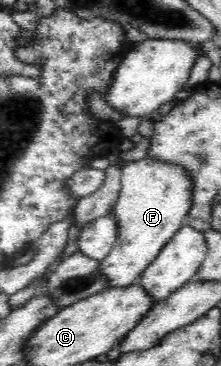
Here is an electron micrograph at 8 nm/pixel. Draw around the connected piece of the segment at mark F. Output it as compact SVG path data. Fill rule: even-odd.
M144 157L121 165L121 190L112 207L118 224L118 235L111 252L100 260L99 272L108 279L107 288L128 287L144 273L144 269L158 257L167 241L187 222L187 215L192 205L193 181L181 165L170 165L165 161L154 161Z

